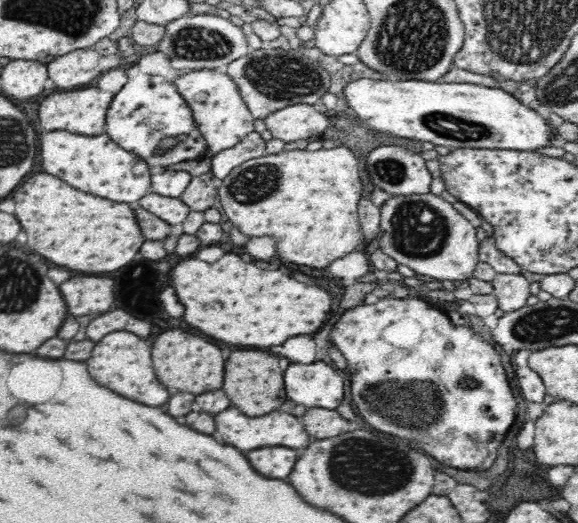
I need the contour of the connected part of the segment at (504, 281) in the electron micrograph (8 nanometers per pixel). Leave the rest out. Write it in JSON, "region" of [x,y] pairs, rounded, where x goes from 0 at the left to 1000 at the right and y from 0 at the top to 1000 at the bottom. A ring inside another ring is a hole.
{"region":[[[860,524],[858,533],[848,539],[853,549],[851,564],[862,574],[867,589],[881,598],[893,589],[901,589],[910,574],[920,564],[917,543],[908,530],[889,524]]]}

